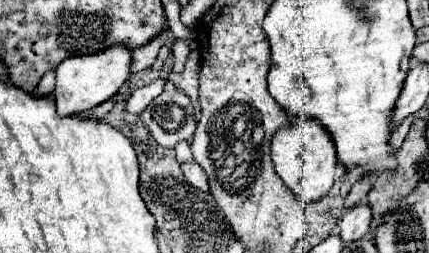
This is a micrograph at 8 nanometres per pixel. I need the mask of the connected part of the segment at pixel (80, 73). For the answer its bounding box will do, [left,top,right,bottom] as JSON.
[53,47,131,117]

